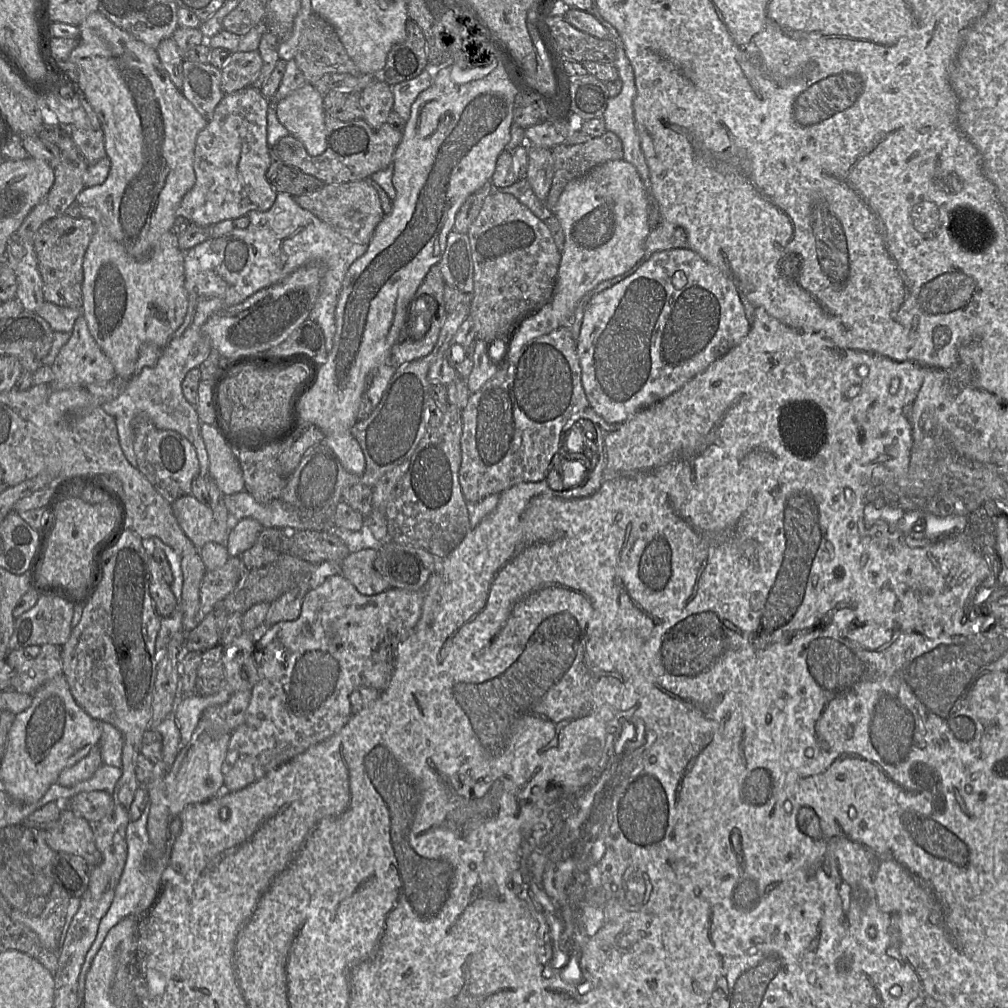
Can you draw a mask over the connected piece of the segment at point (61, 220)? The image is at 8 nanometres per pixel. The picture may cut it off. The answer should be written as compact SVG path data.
M66 214L44 222L34 235L33 245L43 281L45 301L58 306L82 309L83 259L95 232L89 218L72 218Z

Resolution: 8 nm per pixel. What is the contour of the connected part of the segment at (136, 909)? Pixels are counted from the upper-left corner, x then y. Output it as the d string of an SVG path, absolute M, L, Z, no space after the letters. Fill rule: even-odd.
M148 801L140 818L136 821L130 821L127 825L126 828L127 858L126 858L124 870L122 872L119 883L116 887L114 898L111 902L111 905L108 911L106 912L106 914L104 915L104 917L101 919L95 940L93 941L90 949L86 954L85 960L81 968L80 976L78 979L77 995L78 995L78 999L80 999L80 1001L82 1002L84 998L86 975L108 931L112 927L114 927L118 922L120 922L122 919L128 916L141 917L148 911L148 909L150 908L150 906L152 905L152 903L154 902L157 896L161 882L161 877L167 865L169 864L172 847L175 842L175 839L181 832L180 818L171 817L168 825L168 841L166 844L165 852L162 855L162 857L157 861L155 867L149 868L146 862L146 854L151 845L149 840L149 835L147 832L147 821L148 821L149 813L150 813L150 804Z

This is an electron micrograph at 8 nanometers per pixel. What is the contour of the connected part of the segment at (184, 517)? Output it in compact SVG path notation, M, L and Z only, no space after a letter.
M183 495L171 503L171 505L172 512L180 528L196 548L200 549L208 542L216 542L226 546L228 540L227 531L220 530L208 504L199 502L192 495Z

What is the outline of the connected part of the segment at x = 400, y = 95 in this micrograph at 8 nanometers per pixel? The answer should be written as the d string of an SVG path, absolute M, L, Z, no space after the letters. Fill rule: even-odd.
M428 62L425 69L417 77L395 85L390 85L394 96L393 111L404 121L409 119L411 106L417 96L430 87L439 69L437 66L433 66Z

